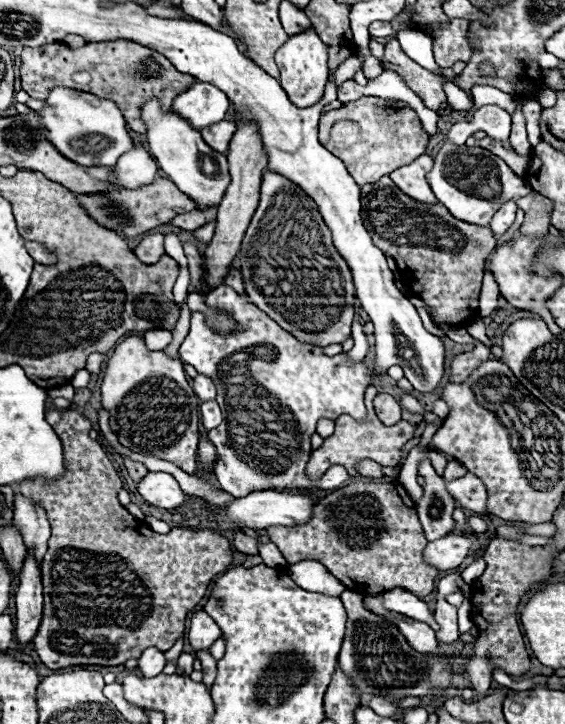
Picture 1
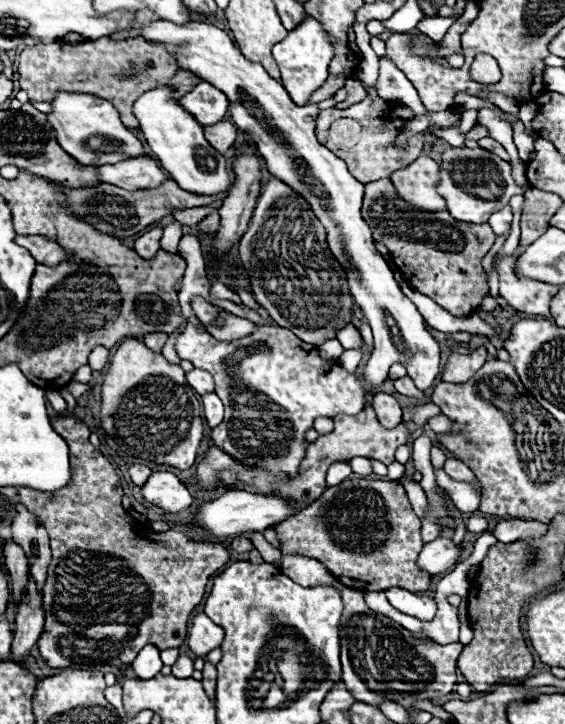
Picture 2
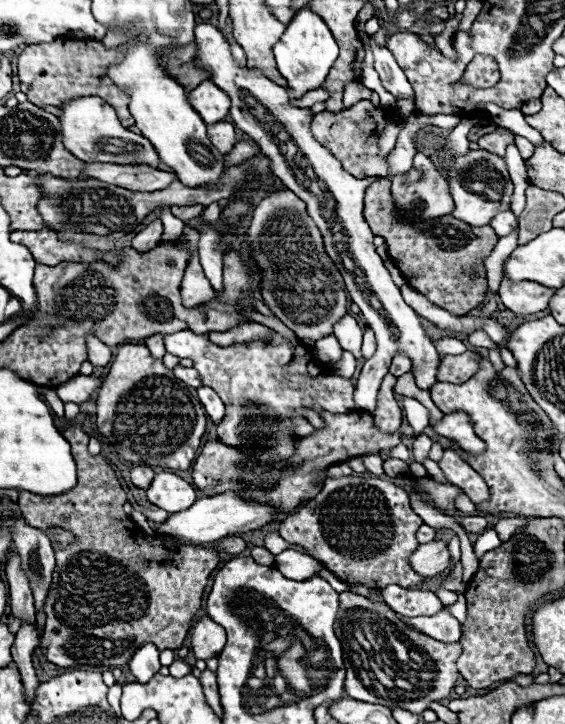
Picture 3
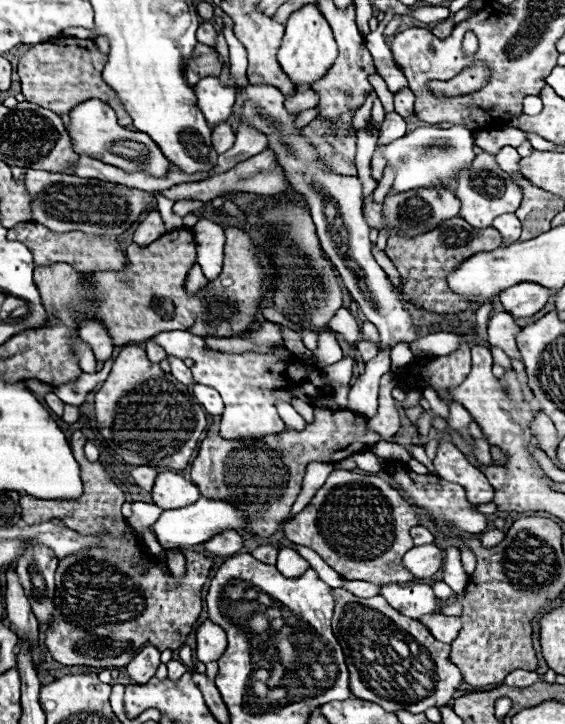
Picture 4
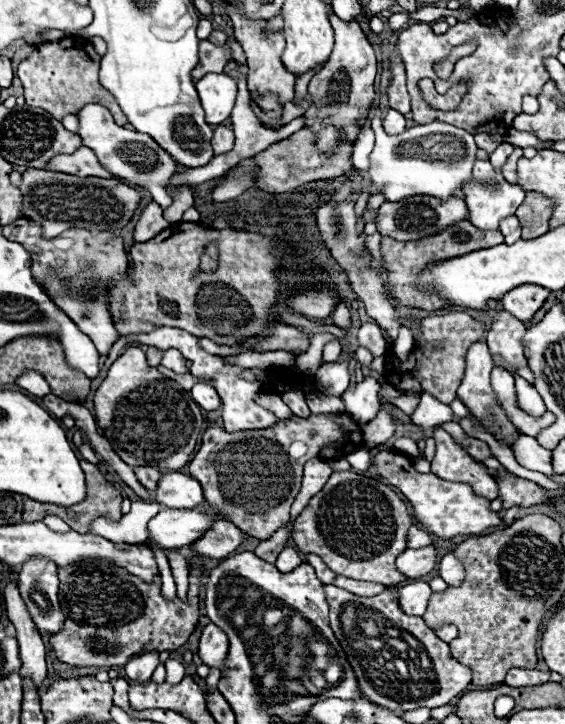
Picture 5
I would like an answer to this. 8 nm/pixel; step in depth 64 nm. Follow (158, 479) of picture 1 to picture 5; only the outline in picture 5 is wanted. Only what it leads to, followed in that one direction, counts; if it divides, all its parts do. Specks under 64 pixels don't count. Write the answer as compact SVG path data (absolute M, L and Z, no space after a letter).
M170 472L160 478L160 484L156 488L156 500L166 508L180 508L180 510L182 508L192 510L206 504L200 482L180 472Z

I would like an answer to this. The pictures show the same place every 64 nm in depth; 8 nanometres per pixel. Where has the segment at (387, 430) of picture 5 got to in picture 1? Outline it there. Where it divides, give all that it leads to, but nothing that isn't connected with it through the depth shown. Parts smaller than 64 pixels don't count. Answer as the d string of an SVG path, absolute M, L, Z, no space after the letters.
M378 394L374 398L374 408L378 418L386 424L386 426L394 426L396 422L400 422L400 404L390 396L390 394Z

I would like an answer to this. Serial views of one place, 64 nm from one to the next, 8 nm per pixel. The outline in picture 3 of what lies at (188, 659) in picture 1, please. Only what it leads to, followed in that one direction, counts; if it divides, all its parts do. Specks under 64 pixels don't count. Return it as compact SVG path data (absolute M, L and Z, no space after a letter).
M174 660L170 666L168 666L168 670L170 670L170 676L174 676L174 678L182 678L182 676L186 676L186 674L190 674L190 664L186 662L186 660Z

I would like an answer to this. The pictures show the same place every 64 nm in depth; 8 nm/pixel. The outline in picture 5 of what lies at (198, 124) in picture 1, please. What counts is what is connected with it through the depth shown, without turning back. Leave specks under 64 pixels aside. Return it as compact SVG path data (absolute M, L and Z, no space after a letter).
M206 74L196 82L196 90L208 124L222 124L230 118L236 100L236 80L228 74Z

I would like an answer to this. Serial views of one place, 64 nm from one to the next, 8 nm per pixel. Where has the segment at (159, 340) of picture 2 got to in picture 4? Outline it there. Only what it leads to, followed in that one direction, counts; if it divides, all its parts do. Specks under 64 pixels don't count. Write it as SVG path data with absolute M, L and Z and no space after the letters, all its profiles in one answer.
M146 340L146 352L148 352L148 360L154 362L154 364L162 362L162 360L168 356L168 354L166 354L156 342L152 342L152 340Z

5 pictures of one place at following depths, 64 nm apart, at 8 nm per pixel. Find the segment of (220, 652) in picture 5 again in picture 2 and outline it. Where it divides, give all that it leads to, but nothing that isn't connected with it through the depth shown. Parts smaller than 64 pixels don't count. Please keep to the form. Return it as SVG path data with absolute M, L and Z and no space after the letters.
M198 614L192 620L192 628L190 628L190 636L188 636L188 644L190 650L202 658L208 652L212 652L214 648L218 648L224 640L224 630L220 626L216 626L206 614Z

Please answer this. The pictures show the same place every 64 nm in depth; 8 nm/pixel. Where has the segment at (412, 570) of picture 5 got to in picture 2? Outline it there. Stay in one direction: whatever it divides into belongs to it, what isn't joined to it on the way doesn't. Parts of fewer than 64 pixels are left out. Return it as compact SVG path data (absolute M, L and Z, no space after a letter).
M436 538L434 542L424 544L422 552L418 554L416 566L420 566L420 570L428 574L440 574L450 570L458 562L460 552L462 548L454 546L450 538Z

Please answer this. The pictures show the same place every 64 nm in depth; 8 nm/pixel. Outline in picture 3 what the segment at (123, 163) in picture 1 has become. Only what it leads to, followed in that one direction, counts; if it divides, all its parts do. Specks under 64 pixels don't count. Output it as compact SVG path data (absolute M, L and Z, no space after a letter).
M86 162L84 174L88 178L104 180L108 184L116 184L134 192L154 192L176 182L176 174L154 170L150 166L120 166L120 164L102 164L102 162Z

